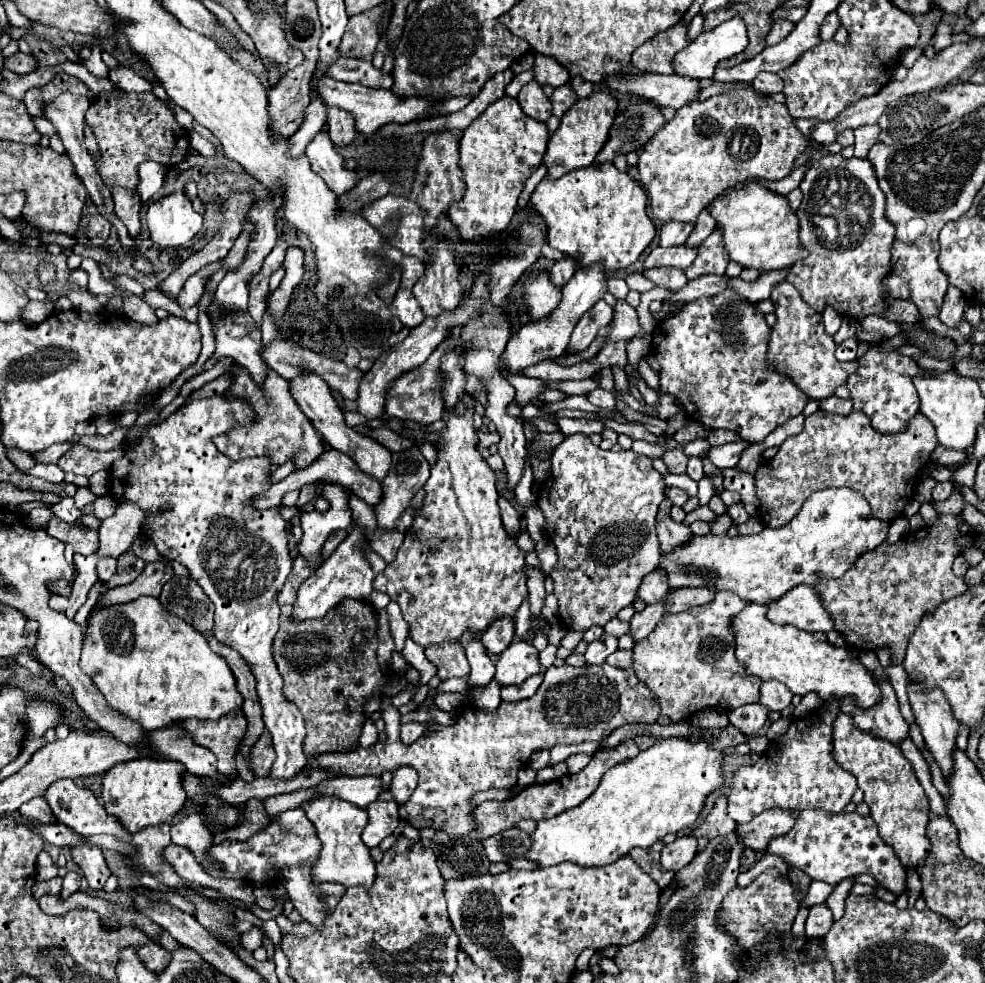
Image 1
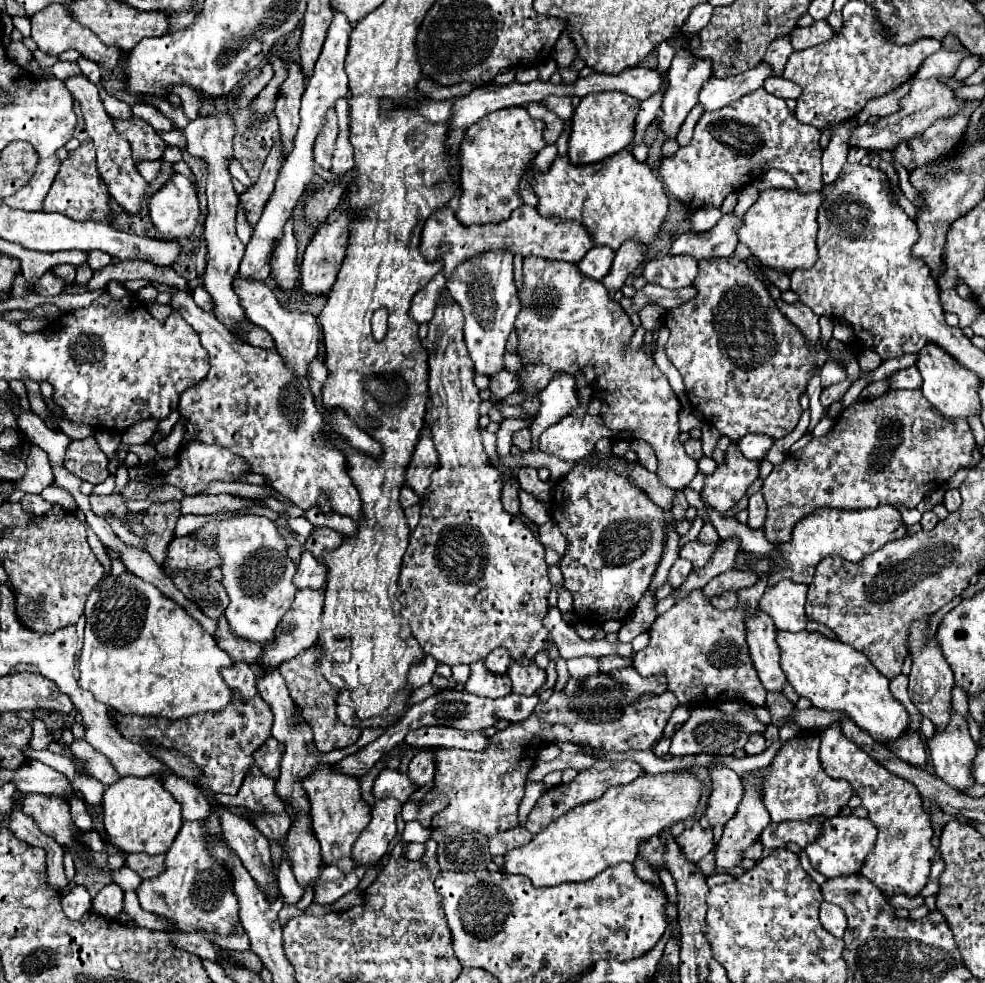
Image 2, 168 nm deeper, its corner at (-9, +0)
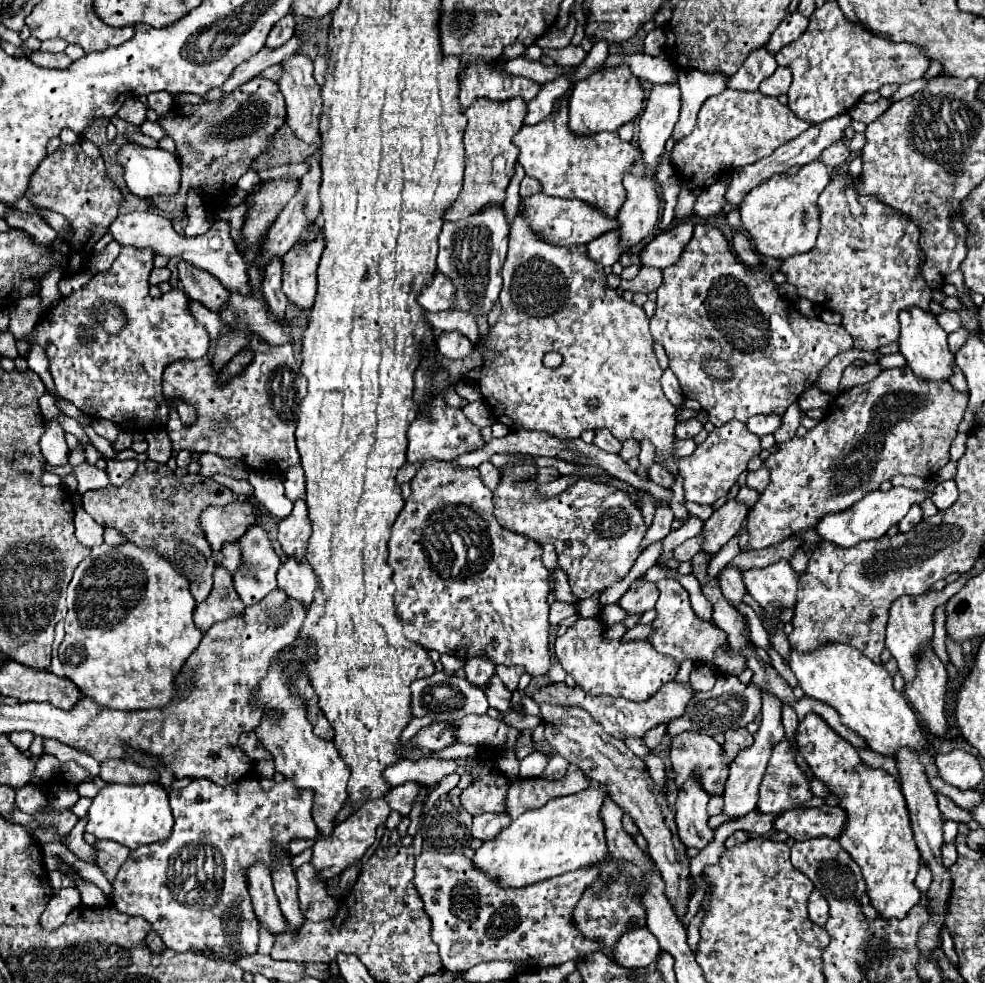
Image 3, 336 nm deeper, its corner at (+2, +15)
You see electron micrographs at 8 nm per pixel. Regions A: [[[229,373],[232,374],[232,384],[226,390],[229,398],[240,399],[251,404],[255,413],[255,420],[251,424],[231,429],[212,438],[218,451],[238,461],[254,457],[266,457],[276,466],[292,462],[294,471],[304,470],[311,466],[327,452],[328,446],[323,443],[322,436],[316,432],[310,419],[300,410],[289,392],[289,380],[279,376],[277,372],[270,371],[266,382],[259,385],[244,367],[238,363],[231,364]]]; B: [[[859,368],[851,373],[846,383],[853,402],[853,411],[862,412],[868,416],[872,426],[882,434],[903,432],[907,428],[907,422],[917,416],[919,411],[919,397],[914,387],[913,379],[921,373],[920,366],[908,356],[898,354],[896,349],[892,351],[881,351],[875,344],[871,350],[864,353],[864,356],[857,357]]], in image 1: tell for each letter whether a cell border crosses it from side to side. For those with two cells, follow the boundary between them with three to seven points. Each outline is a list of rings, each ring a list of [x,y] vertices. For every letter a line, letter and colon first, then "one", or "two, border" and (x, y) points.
A: one
B: one

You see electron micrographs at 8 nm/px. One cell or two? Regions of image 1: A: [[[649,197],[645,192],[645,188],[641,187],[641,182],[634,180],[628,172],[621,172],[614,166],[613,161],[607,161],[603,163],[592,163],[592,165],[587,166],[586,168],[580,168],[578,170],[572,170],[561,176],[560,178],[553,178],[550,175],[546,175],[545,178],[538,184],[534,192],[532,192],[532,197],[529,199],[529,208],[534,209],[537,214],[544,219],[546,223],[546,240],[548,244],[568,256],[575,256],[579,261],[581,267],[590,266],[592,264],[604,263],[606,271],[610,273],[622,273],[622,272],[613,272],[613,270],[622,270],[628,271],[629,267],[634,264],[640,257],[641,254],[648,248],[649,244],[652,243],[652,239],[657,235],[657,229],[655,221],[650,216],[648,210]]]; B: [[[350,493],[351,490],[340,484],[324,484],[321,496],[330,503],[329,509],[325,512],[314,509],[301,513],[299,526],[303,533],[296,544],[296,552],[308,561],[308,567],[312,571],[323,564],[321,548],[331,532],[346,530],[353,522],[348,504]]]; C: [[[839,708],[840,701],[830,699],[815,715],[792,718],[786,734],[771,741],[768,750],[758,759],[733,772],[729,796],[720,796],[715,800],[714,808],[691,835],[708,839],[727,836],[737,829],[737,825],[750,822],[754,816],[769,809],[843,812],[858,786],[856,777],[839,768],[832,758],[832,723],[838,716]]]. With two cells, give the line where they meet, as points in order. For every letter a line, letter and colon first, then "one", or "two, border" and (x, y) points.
A: one
B: one
C: two, border (727, 797), (727, 813), (737, 824)

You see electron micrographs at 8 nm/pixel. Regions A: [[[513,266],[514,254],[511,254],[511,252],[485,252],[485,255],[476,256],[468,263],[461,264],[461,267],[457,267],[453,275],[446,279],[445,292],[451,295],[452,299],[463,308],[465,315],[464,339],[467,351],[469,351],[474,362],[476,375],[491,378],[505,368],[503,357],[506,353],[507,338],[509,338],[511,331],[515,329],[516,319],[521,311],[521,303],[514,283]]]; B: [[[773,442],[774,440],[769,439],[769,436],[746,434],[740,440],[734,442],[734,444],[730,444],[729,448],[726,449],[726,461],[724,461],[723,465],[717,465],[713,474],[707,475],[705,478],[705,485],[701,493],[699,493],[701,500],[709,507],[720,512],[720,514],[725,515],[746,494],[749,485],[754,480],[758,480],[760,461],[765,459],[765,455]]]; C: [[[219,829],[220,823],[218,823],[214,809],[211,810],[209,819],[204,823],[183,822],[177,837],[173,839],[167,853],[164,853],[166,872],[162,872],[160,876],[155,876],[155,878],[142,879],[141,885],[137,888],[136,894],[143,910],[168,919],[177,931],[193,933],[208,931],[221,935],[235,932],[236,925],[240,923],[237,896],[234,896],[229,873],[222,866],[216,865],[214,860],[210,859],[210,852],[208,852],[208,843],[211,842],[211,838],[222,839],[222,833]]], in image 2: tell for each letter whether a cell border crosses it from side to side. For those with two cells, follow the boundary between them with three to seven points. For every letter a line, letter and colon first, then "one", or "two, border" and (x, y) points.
A: one
B: two, border (734, 442), (737, 449), (746, 459), (759, 461)
C: one

